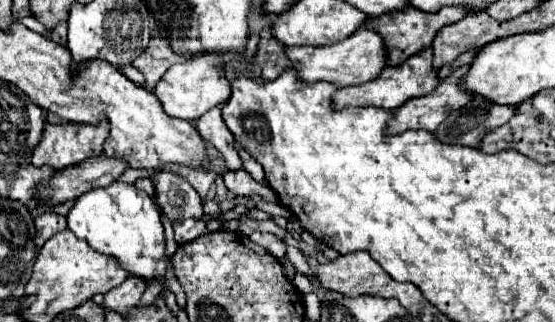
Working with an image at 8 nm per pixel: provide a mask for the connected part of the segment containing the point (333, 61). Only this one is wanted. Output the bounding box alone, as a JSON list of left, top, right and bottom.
[285,28,387,88]

